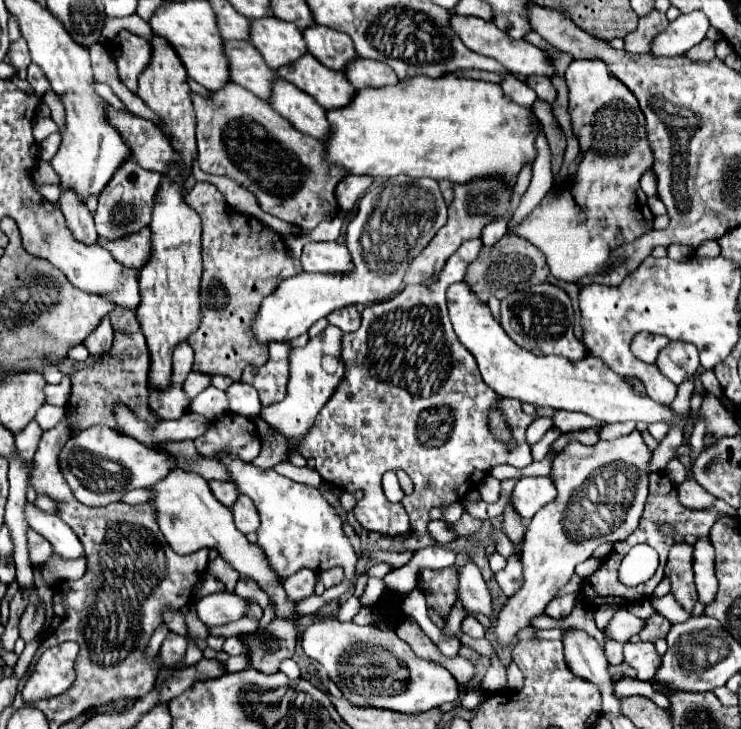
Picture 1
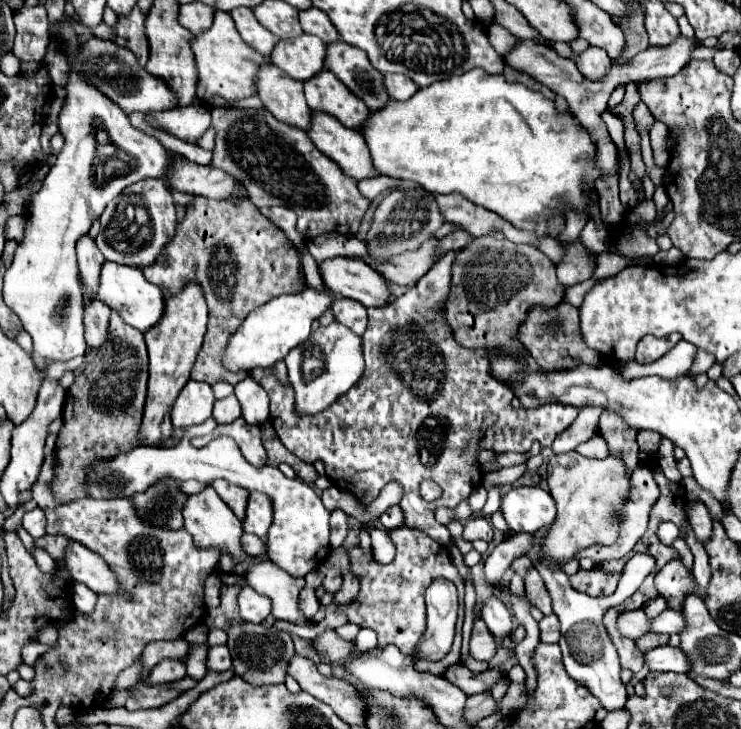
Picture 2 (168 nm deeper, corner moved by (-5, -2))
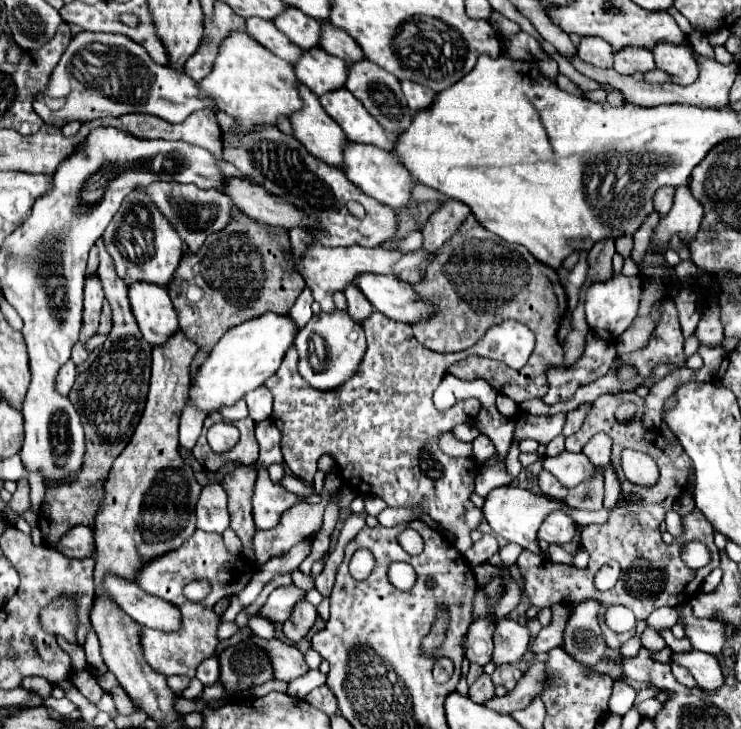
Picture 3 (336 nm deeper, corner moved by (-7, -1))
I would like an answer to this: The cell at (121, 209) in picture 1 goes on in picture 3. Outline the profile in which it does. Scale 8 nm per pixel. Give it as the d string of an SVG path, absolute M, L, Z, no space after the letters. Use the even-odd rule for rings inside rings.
M134 190L124 200L120 210L108 224L104 232L104 242L116 264L116 272L126 282L126 286L134 282L150 282L166 288L168 282L172 282L174 272L184 254L184 244L178 232L166 218L162 218L152 200L138 190Z

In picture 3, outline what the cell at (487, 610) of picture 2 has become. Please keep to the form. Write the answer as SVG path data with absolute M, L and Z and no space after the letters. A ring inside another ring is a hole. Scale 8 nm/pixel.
M500 618L496 622L494 632L492 664L500 668L504 664L520 662L524 652L528 650L528 642L530 642L530 630L524 628L524 624L518 624L510 618Z

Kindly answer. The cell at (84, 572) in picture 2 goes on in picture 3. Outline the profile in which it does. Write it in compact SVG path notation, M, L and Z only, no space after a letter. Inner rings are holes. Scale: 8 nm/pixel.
M106 574L104 588L112 594L114 602L118 602L118 606L138 624L162 632L180 630L182 614L174 604L146 594L140 586L116 574Z

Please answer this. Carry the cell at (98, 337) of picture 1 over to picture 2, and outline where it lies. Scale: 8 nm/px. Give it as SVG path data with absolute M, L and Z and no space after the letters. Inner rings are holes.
M92 301L84 311L84 329L86 329L86 345L90 349L98 349L104 345L108 337L108 321L110 321L110 307L100 301Z

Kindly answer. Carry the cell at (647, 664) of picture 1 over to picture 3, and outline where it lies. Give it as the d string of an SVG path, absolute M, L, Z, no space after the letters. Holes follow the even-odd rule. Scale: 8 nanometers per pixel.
M692 650L692 652L684 652L684 654L672 654L672 660L690 670L690 674L696 678L696 684L700 690L714 692L714 690L722 688L724 676L722 676L720 664L714 656Z

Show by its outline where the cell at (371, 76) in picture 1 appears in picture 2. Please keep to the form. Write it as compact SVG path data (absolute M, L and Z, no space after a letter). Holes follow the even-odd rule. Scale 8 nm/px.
M384 75L384 87L392 99L406 101L416 93L416 83L408 79L406 75Z

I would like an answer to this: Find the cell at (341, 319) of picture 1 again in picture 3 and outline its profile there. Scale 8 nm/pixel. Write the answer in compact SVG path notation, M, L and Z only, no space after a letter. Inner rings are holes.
M348 286L344 290L346 300L348 300L348 314L354 318L354 322L362 322L364 318L368 318L374 312L374 306L370 306L368 298L356 290L356 286Z

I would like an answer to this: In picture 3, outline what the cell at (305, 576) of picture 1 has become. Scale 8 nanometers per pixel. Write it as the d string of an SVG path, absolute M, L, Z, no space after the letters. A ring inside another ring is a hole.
M302 600L294 608L292 616L284 622L282 630L284 630L286 638L296 644L296 642L300 642L310 632L310 628L312 628L314 622L316 622L316 608L308 600Z

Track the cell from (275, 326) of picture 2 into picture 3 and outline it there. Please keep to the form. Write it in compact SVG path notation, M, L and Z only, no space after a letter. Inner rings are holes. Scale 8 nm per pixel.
M266 312L240 326L234 326L216 342L206 362L200 364L196 376L190 382L188 402L204 414L212 414L220 408L236 404L248 392L262 386L266 378L278 370L286 350L294 342L296 332L298 330L290 316L276 316L274 312Z

